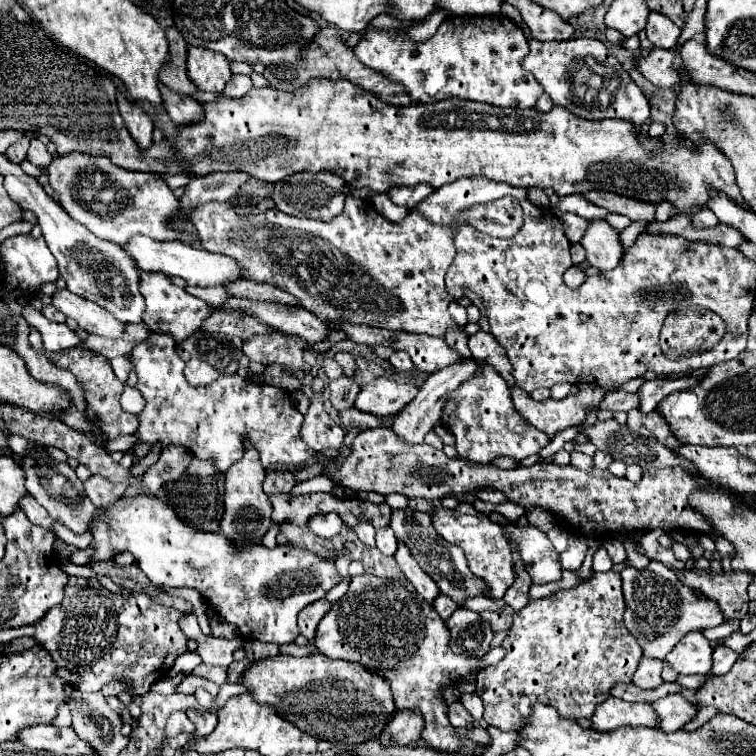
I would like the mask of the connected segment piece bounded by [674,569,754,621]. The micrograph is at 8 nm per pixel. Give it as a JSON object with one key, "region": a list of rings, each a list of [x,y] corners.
{"region":[[[674,569],[678,573],[680,583],[686,583],[686,587],[694,587],[694,589],[702,589],[702,593],[708,599],[714,599],[720,609],[724,611],[726,621],[732,619],[742,619],[746,617],[746,605],[748,605],[748,597],[746,597],[746,589],[752,583],[754,575],[750,575],[748,571],[722,571],[722,573],[702,573],[702,571],[680,571]]]}

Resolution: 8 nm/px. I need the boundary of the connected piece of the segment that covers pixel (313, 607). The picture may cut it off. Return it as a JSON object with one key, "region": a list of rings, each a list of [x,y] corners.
{"region":[[[318,599],[318,603],[310,603],[310,607],[304,607],[298,615],[298,627],[300,627],[300,633],[306,637],[306,639],[314,639],[314,633],[316,633],[316,627],[322,619],[322,615],[326,615],[326,611],[330,609],[330,601],[328,599]]]}

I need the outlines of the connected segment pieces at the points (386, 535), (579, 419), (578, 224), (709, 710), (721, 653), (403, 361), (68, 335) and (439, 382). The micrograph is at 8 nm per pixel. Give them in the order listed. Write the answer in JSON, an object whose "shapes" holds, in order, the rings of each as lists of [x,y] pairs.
{"shapes":[[[[390,527],[376,531],[376,547],[378,547],[384,555],[394,555],[394,551],[396,551],[396,547],[398,547],[398,541],[396,541],[394,531],[392,531]]],[[[574,385],[574,387],[572,387],[572,393],[570,393],[566,399],[562,399],[562,401],[548,399],[548,401],[542,401],[542,403],[534,401],[534,399],[532,399],[530,395],[526,395],[526,391],[522,391],[520,387],[512,387],[510,393],[512,393],[514,409],[516,409],[528,423],[532,423],[536,429],[544,431],[544,433],[550,435],[550,437],[554,437],[558,431],[562,431],[562,429],[566,429],[566,427],[574,427],[574,425],[584,423],[588,411],[590,411],[590,409],[598,409],[598,403],[600,403],[600,401],[604,399],[604,395],[606,395],[606,393],[604,393],[600,387],[596,387],[596,385]]],[[[566,213],[564,215],[564,235],[568,237],[568,241],[574,245],[574,243],[580,243],[584,231],[586,231],[586,219],[578,217],[578,215],[572,215],[572,213]]],[[[704,706],[699,709],[694,721],[687,723],[682,729],[685,731],[694,731],[698,727],[702,726],[704,723],[712,719],[719,713],[719,710],[713,706]]],[[[722,645],[722,647],[716,647],[714,649],[714,655],[712,655],[712,675],[726,675],[730,669],[732,669],[732,665],[736,663],[736,659],[738,659],[738,653],[734,653],[730,647],[726,647],[726,645]]],[[[394,351],[390,359],[392,359],[390,363],[392,363],[398,371],[408,371],[408,369],[412,369],[412,367],[414,367],[414,363],[412,363],[410,355],[406,355],[404,351]]],[[[26,303],[22,307],[22,315],[24,315],[24,319],[28,321],[30,327],[34,327],[34,329],[40,331],[46,351],[60,353],[60,351],[66,351],[66,349],[72,349],[72,347],[76,347],[76,349],[88,349],[84,345],[84,341],[66,323],[48,321],[42,315],[42,311],[34,309],[30,303]]],[[[466,359],[464,363],[456,363],[456,365],[450,365],[442,371],[436,371],[434,375],[428,377],[428,381],[424,383],[424,387],[418,391],[416,399],[412,403],[408,403],[394,419],[392,423],[392,429],[394,433],[398,433],[404,441],[408,443],[422,443],[424,441],[424,435],[428,431],[432,431],[436,425],[440,425],[440,419],[442,419],[442,407],[446,405],[446,399],[450,397],[450,393],[466,379],[470,379],[474,373],[476,373],[478,365],[474,359]]]]}

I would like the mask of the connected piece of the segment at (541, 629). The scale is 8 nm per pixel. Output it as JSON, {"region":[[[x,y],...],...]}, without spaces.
{"region":[[[606,571],[594,573],[586,583],[574,589],[530,601],[524,609],[514,613],[512,627],[502,641],[506,649],[504,659],[492,667],[480,669],[476,675],[476,693],[484,701],[484,721],[502,731],[518,731],[530,717],[534,703],[546,703],[568,719],[592,717],[594,709],[610,697],[610,689],[616,683],[632,681],[642,659],[642,647],[624,625],[624,609],[620,575]]]}

